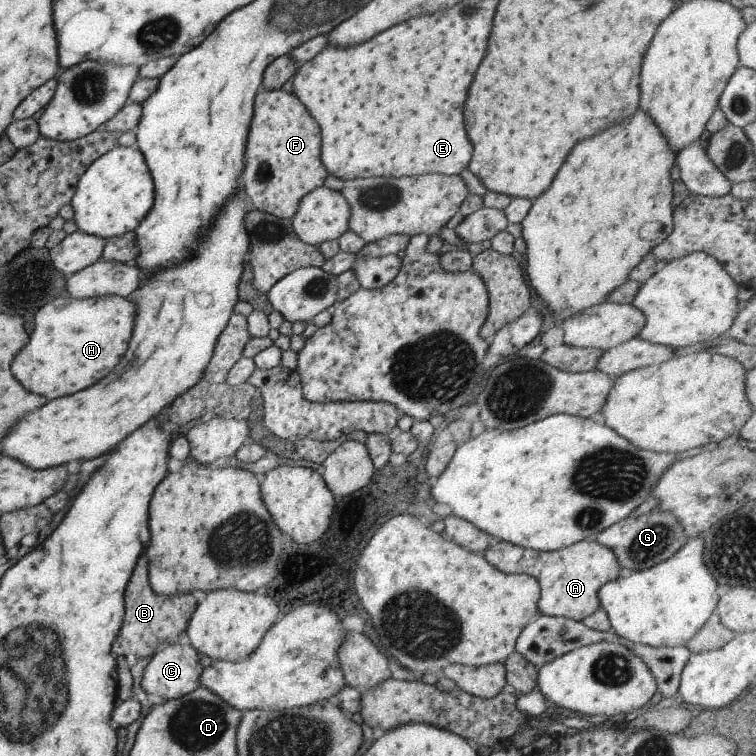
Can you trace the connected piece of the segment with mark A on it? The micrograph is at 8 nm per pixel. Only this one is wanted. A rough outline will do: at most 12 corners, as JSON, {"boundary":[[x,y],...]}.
{"boundary":[[584,539],[552,552],[501,541],[481,556],[535,578],[539,615],[581,621],[624,573]]}

